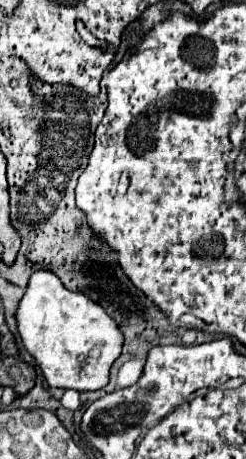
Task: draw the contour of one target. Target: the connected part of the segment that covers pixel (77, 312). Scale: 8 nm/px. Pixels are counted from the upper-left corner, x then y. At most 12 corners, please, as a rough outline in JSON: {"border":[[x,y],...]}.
{"border":[[35,271],[17,309],[49,387],[97,391],[123,333]]}

